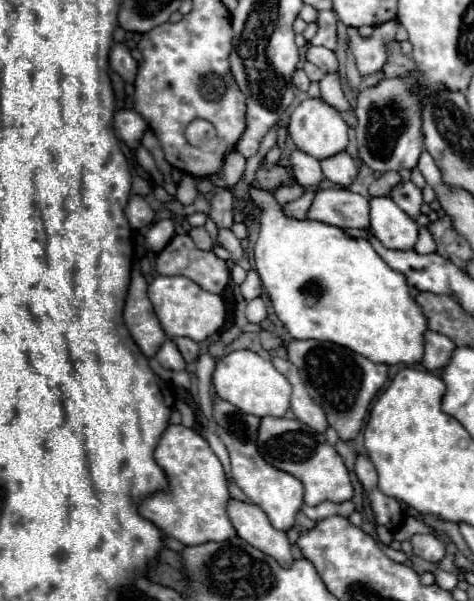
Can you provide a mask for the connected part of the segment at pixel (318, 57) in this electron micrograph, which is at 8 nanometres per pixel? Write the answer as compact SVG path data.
M310 46L306 52L306 60L312 64L318 64L326 74L328 72L338 72L338 58L332 50L324 46Z

